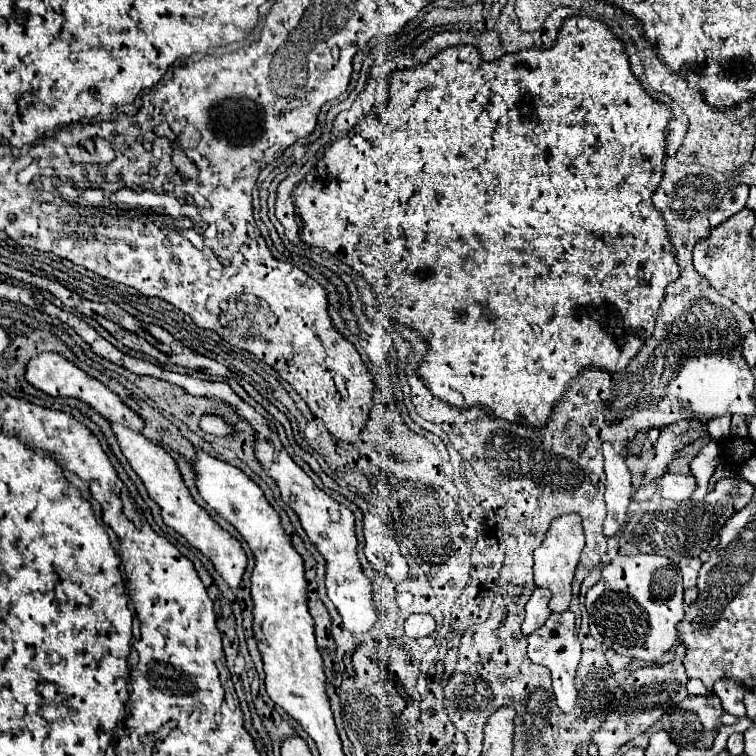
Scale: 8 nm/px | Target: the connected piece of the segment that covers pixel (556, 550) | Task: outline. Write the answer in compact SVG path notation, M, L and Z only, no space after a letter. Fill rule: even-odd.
M562 515L556 517L550 523L550 529L546 533L546 539L542 541L540 547L534 551L534 583L536 587L544 587L552 593L552 599L548 603L550 611L566 611L572 599L572 579L574 579L574 569L578 565L578 557L584 549L584 533L582 533L582 523L578 515Z

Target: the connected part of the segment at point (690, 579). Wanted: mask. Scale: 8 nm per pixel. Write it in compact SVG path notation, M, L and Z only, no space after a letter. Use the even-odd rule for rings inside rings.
M682 557L678 561L678 567L682 571L682 579L684 579L684 587L696 587L700 565L702 563L700 563L698 557Z

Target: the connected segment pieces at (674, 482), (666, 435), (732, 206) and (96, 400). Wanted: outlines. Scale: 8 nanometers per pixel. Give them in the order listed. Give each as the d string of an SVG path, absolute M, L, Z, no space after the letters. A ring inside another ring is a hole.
M666 473L658 479L662 495L692 495L696 489L696 479L694 475L672 475Z
M682 419L682 421L676 421L668 427L664 427L656 445L654 445L656 455L648 463L642 481L648 485L654 485L656 483L654 479L666 471L668 463L674 461L674 457L682 449L682 445L692 443L700 435L706 435L706 427L700 425L698 421L692 421L692 419Z
M740 185L736 189L732 189L730 195L726 195L720 201L720 205L716 207L716 211L710 215L710 225L716 227L716 225L724 223L728 217L732 217L738 211L742 211L744 205L746 205L746 199L748 199L748 187L746 185Z
M40 353L36 357L32 357L28 363L26 363L26 375L24 379L38 391L46 393L46 395L52 395L52 397L74 397L82 403L86 403L88 407L92 407L96 413L100 413L104 419L108 419L110 423L120 423L124 427L130 427L130 429L136 429L140 431L144 425L144 421L134 413L130 411L128 405L124 405L120 401L120 397L116 397L116 393L112 393L106 385L102 385L98 379L86 375L82 369L78 369L74 363L66 361L62 355L58 353Z

